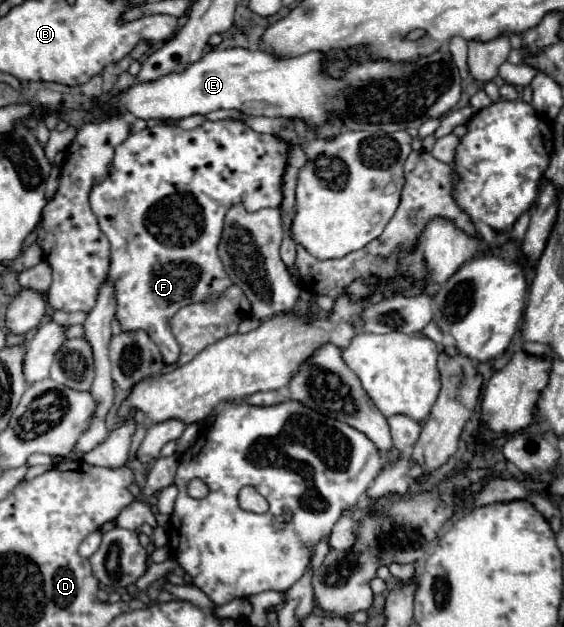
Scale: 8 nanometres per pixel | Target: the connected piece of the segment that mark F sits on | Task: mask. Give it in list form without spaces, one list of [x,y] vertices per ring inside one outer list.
[[[205,121],[203,125],[195,127],[195,129],[181,129],[175,125],[151,125],[145,127],[143,131],[137,131],[133,135],[129,135],[127,141],[123,141],[117,149],[115,149],[115,159],[113,159],[113,167],[111,167],[111,175],[107,177],[107,181],[99,183],[93,187],[91,191],[91,207],[93,213],[99,219],[101,231],[107,235],[109,243],[111,243],[111,267],[109,273],[115,281],[117,287],[117,319],[121,323],[123,331],[135,331],[135,329],[143,329],[159,347],[165,365],[175,365],[179,359],[179,343],[173,339],[173,333],[169,331],[169,315],[175,315],[179,307],[207,299],[211,293],[215,291],[225,291],[231,285],[231,279],[225,275],[225,269],[221,267],[221,261],[217,257],[217,243],[221,239],[221,227],[223,227],[223,217],[225,211],[233,205],[233,203],[245,203],[247,211],[259,211],[263,207],[279,207],[281,205],[281,183],[283,183],[283,173],[287,167],[287,151],[289,145],[285,141],[281,141],[275,135],[265,135],[265,133],[257,133],[253,131],[249,125],[245,125],[243,121]]]

